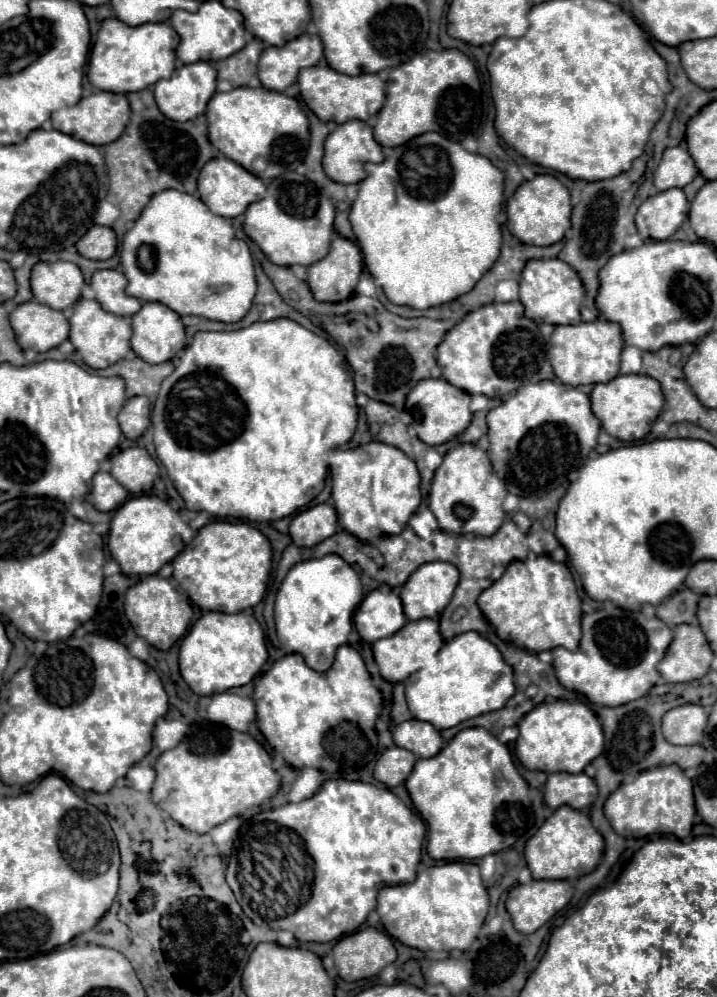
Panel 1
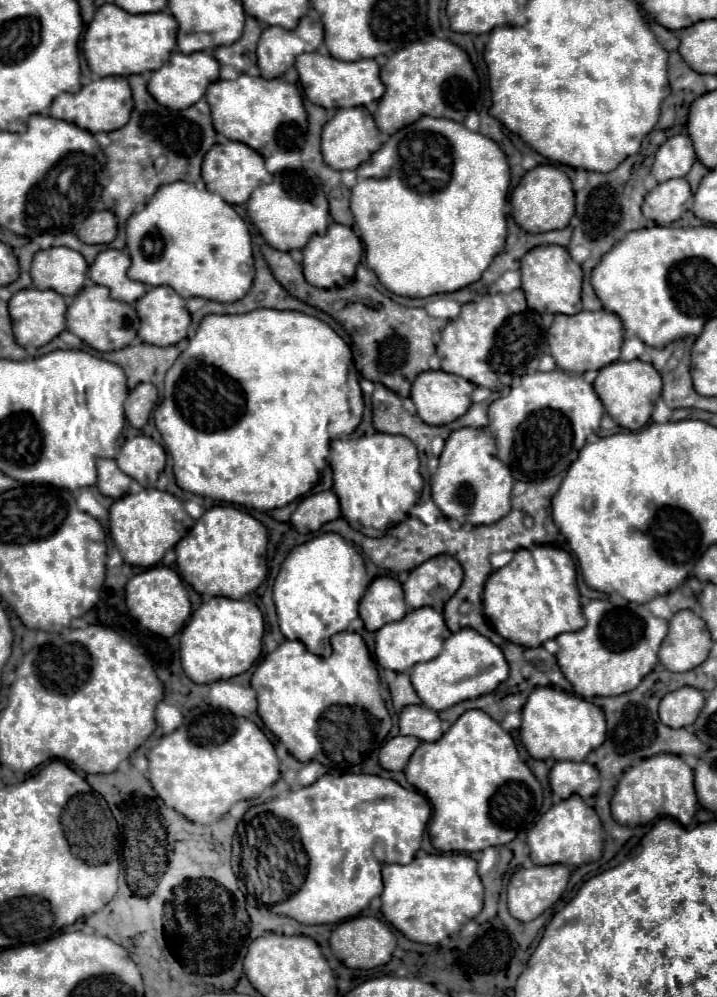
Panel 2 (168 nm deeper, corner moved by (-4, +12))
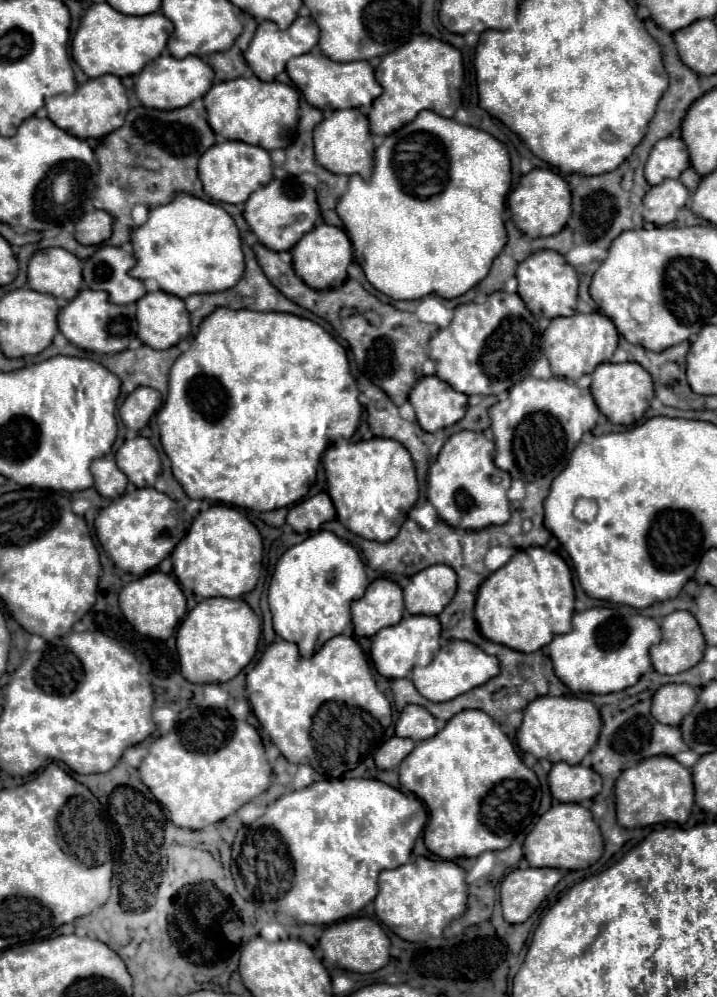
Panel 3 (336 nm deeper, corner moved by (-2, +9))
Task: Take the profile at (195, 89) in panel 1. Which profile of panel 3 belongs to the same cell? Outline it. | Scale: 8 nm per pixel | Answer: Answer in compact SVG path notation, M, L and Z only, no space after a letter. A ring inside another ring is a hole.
M169 53L159 55L159 59L153 59L143 67L143 71L135 77L135 95L141 101L141 105L159 109L159 111L171 111L189 105L191 101L203 97L211 83L213 83L213 69L199 57L185 57L175 59Z

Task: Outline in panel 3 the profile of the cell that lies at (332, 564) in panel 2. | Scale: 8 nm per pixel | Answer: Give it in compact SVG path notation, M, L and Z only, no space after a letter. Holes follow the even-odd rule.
M317 531L303 543L289 547L277 561L269 583L273 629L299 647L301 657L311 657L327 639L341 635L351 621L351 601L363 597L369 581L359 553L331 531Z

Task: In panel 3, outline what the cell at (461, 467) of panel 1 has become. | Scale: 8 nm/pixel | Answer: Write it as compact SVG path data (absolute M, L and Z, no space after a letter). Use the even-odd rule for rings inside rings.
M459 431L445 441L435 463L431 463L427 479L427 499L437 509L441 521L461 529L465 529L465 521L477 521L477 529L503 525L509 521L511 513L507 491L511 485L511 475L507 475L507 471L499 471L493 457L495 445L483 433Z

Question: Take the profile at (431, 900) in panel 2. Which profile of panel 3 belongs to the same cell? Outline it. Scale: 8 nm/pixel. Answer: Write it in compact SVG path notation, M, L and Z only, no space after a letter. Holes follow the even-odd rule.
M415 857L413 861L379 873L379 893L375 897L375 915L395 935L405 941L423 941L441 937L443 929L467 909L465 871L453 861Z

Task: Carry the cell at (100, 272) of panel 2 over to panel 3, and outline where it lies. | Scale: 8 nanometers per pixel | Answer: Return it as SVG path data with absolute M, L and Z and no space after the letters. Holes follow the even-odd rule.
M105 245L83 261L83 281L89 289L107 291L111 303L129 305L145 295L143 281L129 275L133 265L131 251Z

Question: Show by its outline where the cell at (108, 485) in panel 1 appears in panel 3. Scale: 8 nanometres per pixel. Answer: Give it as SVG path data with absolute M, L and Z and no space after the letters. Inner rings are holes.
M95 459L91 463L91 473L95 477L95 489L103 495L103 497L119 497L125 493L127 487L127 477L123 475L123 471L119 471L119 467L115 465L113 459Z

